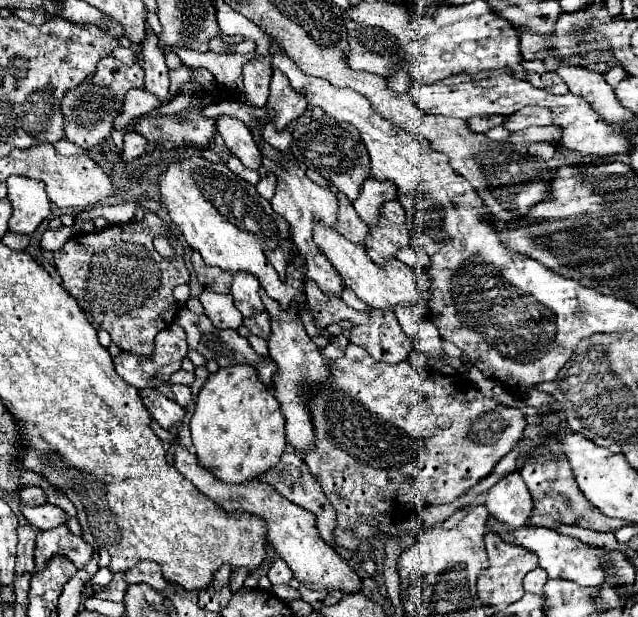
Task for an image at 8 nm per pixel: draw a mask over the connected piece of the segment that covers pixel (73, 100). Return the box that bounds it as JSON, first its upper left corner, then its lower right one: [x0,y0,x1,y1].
[61,55,145,149]

